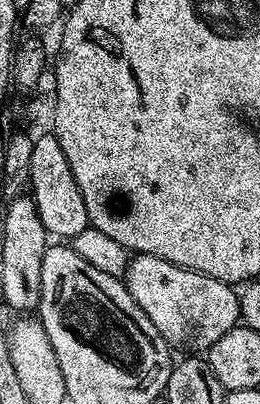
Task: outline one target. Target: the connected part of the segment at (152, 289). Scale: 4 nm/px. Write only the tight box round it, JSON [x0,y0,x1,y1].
[124,254,239,349]

